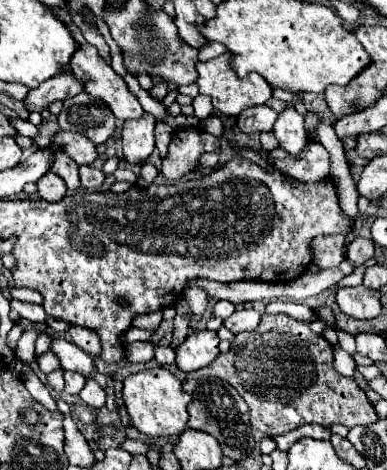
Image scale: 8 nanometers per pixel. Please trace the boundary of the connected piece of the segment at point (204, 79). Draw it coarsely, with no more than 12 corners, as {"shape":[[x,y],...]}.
{"shape":[[227,53],[197,63],[199,93],[223,115],[263,105],[271,85],[239,79]]}

